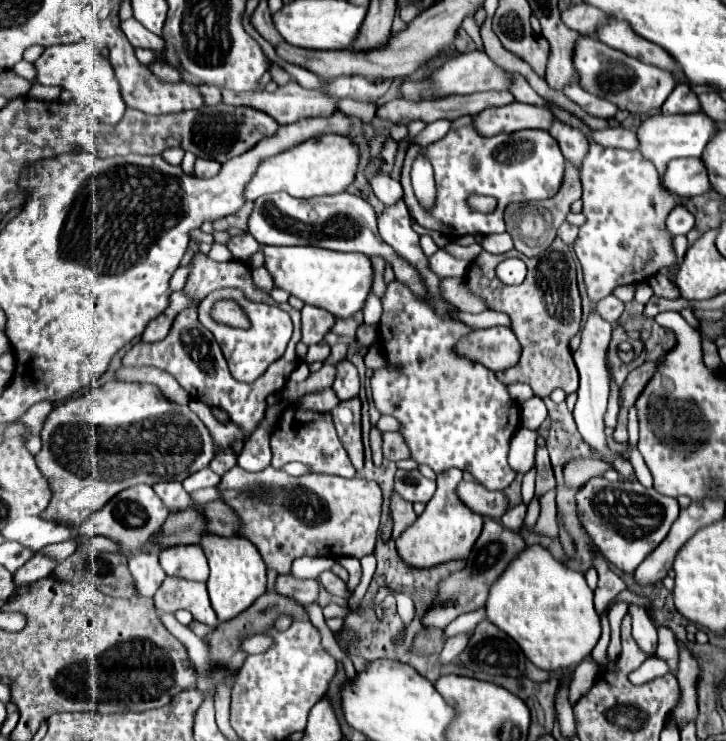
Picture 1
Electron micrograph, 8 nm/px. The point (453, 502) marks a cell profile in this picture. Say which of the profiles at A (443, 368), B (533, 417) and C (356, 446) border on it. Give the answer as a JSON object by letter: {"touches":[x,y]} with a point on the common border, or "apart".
{"A":{"touches":[450,468]},"B":"apart","C":"apart"}

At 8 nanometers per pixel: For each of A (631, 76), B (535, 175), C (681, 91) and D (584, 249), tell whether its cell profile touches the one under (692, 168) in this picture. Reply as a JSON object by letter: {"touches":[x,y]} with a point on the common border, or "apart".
{"A":"apart","B":"apart","C":"apart","D":{"touches":[668,190]}}

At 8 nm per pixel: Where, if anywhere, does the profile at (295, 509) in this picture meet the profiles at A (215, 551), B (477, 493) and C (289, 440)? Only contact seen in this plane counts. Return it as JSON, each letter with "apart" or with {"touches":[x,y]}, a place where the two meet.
{"A":{"touches":[257,549]},"B":"apart","C":{"touches":[334,475]}}

